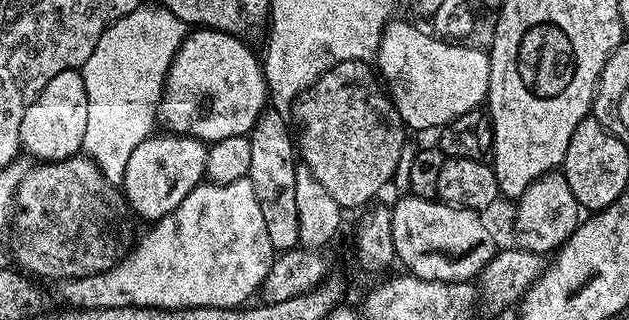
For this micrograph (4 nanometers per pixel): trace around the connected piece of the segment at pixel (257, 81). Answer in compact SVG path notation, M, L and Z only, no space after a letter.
M197 29L186 34L185 39L181 43L181 48L175 53L173 64L169 66L169 75L165 79L165 90L161 97L161 106L159 108L159 119L162 124L166 123L168 130L174 135L194 135L196 139L204 139L206 144L212 145L219 142L223 137L239 137L240 135L248 135L252 131L255 121L266 110L267 100L271 95L271 87L265 78L265 69L259 55L256 55L247 44L244 38L238 37L236 34L228 31L211 31L208 29Z

